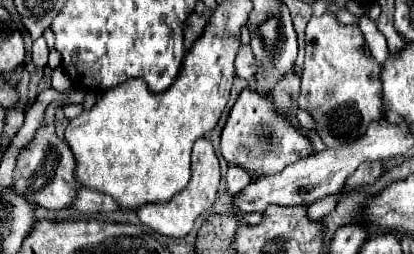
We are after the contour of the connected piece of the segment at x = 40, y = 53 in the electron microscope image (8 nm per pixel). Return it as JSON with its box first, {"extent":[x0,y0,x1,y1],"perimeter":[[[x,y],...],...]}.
{"extent":[31,37,49,69],"perimeter":[[[39,37],[37,41],[33,41],[33,51],[31,51],[31,55],[33,55],[33,63],[35,63],[39,69],[43,69],[43,67],[47,65],[47,53],[49,53],[49,47],[47,47],[47,43],[45,43],[43,37]]]}

